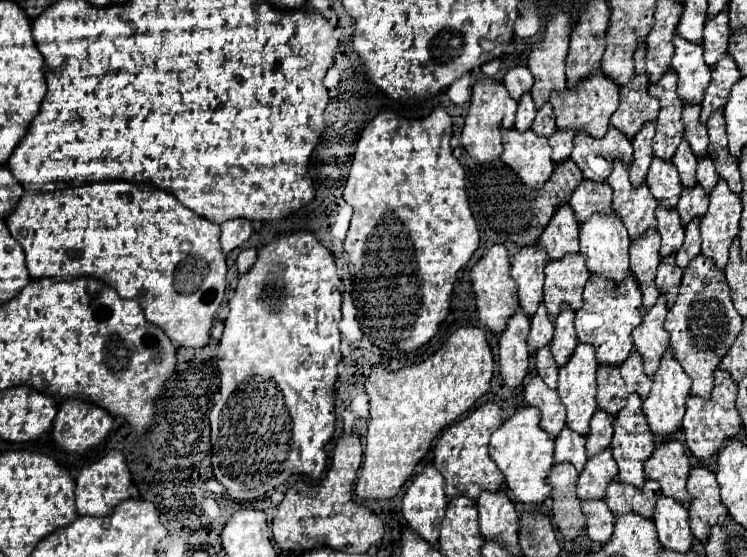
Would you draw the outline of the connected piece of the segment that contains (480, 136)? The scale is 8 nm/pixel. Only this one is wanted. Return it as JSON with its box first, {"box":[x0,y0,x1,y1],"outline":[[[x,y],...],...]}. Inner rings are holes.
{"box":[461,79,517,163],"outline":[[[479,79],[473,85],[469,111],[467,111],[465,127],[461,133],[461,143],[475,161],[491,163],[493,159],[497,159],[501,155],[503,145],[501,145],[499,127],[515,125],[515,109],[517,109],[517,101],[513,101],[513,97],[509,97],[509,91],[505,89],[503,83],[493,81],[493,79]]]}

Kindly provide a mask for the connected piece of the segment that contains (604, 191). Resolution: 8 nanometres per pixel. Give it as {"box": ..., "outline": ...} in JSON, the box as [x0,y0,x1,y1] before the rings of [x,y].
{"box":[571,179,611,223],"outline":[[[583,179],[581,185],[573,191],[571,207],[579,223],[583,223],[593,213],[611,213],[611,187],[605,181],[589,181]]]}

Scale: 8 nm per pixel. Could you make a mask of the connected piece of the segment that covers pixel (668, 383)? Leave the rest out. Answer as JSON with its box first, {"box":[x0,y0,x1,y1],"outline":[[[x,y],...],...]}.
{"box":[641,349,689,435],"outline":[[[667,349],[661,357],[657,373],[653,375],[651,393],[641,407],[649,419],[649,429],[655,435],[669,435],[681,427],[685,413],[685,397],[689,393],[689,375],[683,373],[671,349]]]}

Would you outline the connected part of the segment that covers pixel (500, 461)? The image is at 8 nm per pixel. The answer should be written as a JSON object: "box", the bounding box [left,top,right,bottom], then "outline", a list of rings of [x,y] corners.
{"box":[489,405,553,503],"outline":[[[525,405],[517,409],[507,421],[503,421],[503,425],[497,431],[493,431],[489,441],[491,459],[497,463],[497,467],[505,475],[505,483],[509,491],[513,493],[513,497],[523,503],[541,503],[545,497],[551,495],[551,487],[545,483],[545,477],[553,465],[553,439],[539,427],[539,421],[541,421],[541,413],[537,413],[537,409],[533,409],[531,405]]]}

